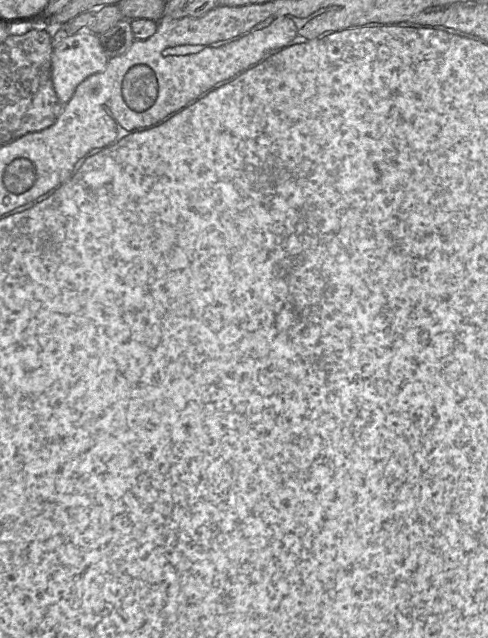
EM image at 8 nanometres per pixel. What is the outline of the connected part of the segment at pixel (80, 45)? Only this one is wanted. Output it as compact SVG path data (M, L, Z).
M88 31L70 33L52 54L52 81L62 103L67 104L78 85L102 72L107 63L99 35Z

